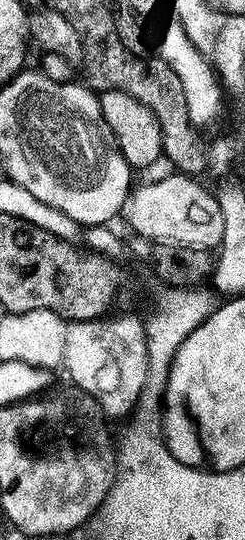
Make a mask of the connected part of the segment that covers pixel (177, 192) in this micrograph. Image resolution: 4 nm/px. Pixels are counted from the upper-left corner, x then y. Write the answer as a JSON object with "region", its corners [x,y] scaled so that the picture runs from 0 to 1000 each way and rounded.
{"region":[[[702,322],[661,333],[624,333],[612,341],[563,339],[510,370],[502,402],[543,430],[563,430],[592,444],[624,444],[629,454],[710,454],[722,459],[780,457],[869,463],[898,454],[910,441],[910,389],[894,389],[894,374],[865,354],[849,356],[816,339],[816,331],[751,322]]]}

